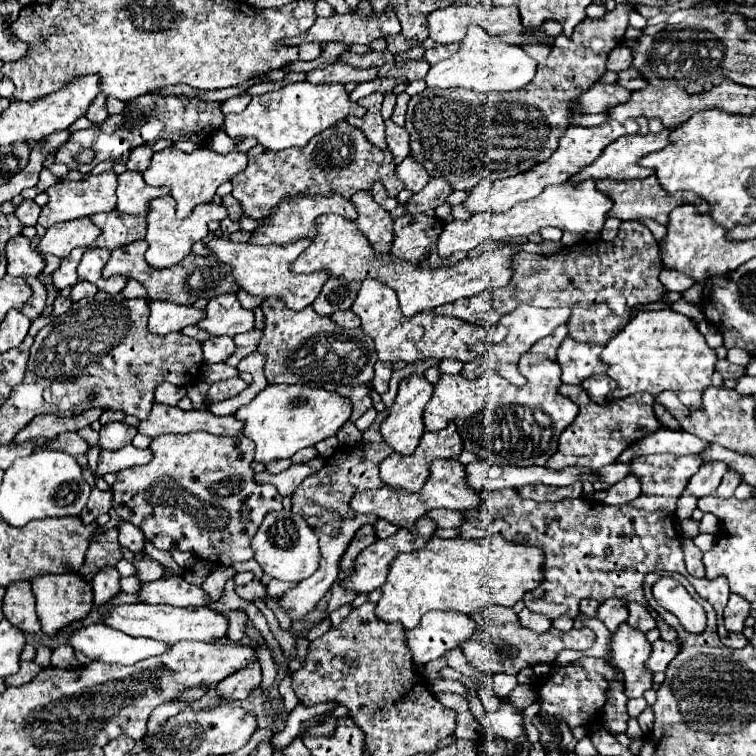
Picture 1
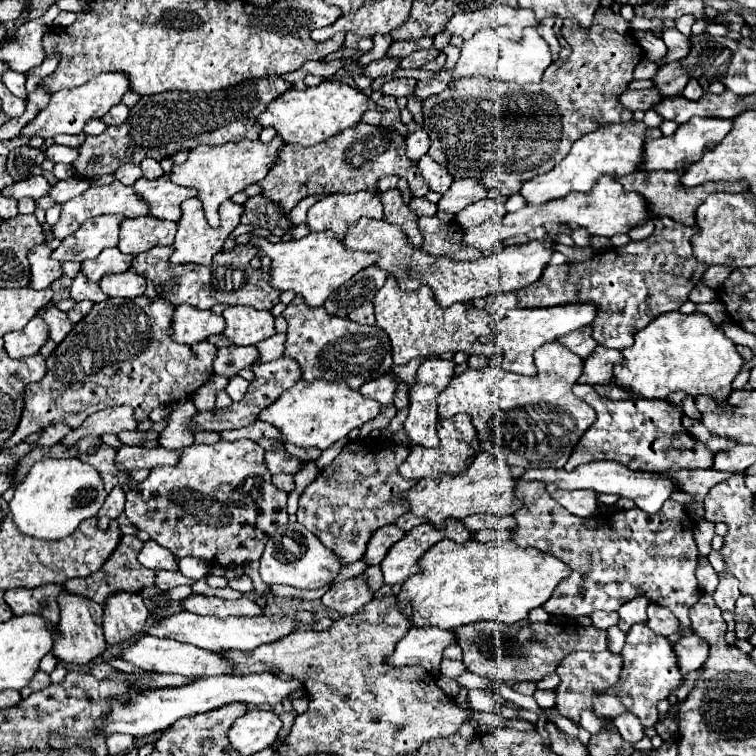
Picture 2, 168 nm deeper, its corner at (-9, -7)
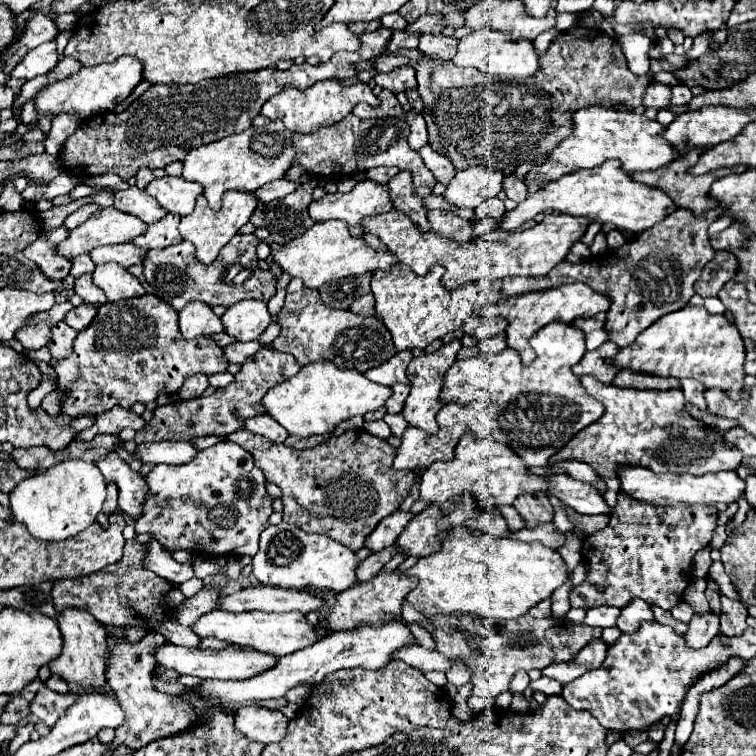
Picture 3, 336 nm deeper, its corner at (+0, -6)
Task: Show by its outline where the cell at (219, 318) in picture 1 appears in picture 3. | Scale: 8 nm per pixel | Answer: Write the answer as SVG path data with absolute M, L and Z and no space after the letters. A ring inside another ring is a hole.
M257 299L231 305L221 319L225 333L235 337L237 341L255 341L271 323L267 305Z

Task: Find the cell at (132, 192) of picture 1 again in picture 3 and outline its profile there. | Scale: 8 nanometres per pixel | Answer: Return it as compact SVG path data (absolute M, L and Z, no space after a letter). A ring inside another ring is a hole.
M163 177L163 179L153 179L147 187L145 193L155 197L157 203L169 211L177 213L181 217L189 215L195 205L195 197L203 193L203 187L191 181L183 181L183 177Z

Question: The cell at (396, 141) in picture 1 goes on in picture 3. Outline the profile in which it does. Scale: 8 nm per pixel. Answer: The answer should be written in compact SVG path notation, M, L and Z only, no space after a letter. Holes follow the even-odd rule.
M411 113L407 117L409 121L409 147L413 151L419 151L423 145L427 145L427 127L425 127L425 119L421 113Z

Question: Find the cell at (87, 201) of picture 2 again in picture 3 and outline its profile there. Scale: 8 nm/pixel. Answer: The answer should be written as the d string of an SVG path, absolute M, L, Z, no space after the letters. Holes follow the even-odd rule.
M131 185L127 191L113 193L113 207L123 213L137 215L145 223L153 223L165 217L165 209L161 209L157 201L153 201L153 197L149 197L145 191L141 191L135 185Z

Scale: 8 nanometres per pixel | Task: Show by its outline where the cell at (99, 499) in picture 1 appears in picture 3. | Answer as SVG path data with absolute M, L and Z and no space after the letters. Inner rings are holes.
M111 483L111 485L107 485L107 499L105 499L103 509L101 509L99 517L97 517L99 525L101 525L101 527L107 527L107 525L109 525L107 519L109 519L109 515L115 513L115 511L117 511L117 485Z

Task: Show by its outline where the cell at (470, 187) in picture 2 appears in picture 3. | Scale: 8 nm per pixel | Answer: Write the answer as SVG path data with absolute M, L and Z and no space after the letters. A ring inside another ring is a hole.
M469 167L457 171L457 175L447 185L443 197L453 207L475 209L481 201L495 197L503 187L501 171L487 167Z

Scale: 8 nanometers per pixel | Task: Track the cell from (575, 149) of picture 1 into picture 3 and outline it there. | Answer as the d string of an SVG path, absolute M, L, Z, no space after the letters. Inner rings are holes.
M585 107L579 109L573 115L575 129L573 133L555 147L555 151L547 157L545 163L537 165L533 171L527 173L525 185L547 185L549 181L557 181L557 177L563 177L567 173L579 171L579 169L591 169L607 159L621 161L621 169L627 173L635 171L655 171L659 167L665 167L671 163L677 155L671 149L671 145L661 137L663 127L657 121L651 121L645 115L633 115L623 113L617 107Z

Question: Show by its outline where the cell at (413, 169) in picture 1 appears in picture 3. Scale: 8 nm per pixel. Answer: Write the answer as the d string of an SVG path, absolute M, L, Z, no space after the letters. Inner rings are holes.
M425 145L421 151L419 151L423 163L429 167L429 171L435 175L435 179L443 185L447 185L453 175L457 173L457 169L453 167L453 163L447 159L447 157L441 157L437 151L433 151L429 145Z

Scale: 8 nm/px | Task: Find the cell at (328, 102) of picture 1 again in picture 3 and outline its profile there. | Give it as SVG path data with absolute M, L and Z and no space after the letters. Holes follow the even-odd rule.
M329 79L329 81L317 81L315 85L311 85L305 91L299 91L299 89L289 87L289 85L283 87L281 93L271 97L263 105L261 115L271 119L271 121L281 119L285 123L285 129L289 129L291 133L313 133L313 131L317 131L321 127L327 127L327 125L333 125L333 123L341 121L361 101L369 103L371 107L379 105L379 99L371 93L371 87L367 83L355 83L355 85L349 85L349 87L347 85L341 87L339 81Z

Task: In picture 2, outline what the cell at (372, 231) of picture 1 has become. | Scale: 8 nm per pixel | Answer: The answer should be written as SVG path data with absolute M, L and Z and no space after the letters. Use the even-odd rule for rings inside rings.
M388 190L384 194L380 194L382 204L384 204L384 220L394 222L398 226L402 226L402 230L408 234L410 242L414 246L422 246L422 234L418 230L418 216L416 212L412 212L408 208L408 204L402 198L400 190Z

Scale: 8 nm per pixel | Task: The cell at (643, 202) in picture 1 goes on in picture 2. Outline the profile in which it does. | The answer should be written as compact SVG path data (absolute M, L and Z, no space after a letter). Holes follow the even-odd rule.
M652 170L652 172L634 172L628 176L618 178L618 182L626 190L634 190L638 194L644 194L650 202L650 210L654 216L670 216L676 222L684 226L694 226L696 224L696 208L706 200L708 194L712 192L744 192L748 190L746 182L706 182L696 188L684 188L682 182L678 180L678 172L666 172L666 170Z

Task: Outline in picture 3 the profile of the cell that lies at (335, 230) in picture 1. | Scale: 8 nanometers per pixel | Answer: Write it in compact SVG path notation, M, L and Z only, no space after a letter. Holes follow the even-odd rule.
M389 211L375 217L365 217L361 221L363 231L377 235L383 245L413 273L425 275L431 267L443 265L447 271L441 277L441 283L455 291L467 283L475 283L481 279L497 281L505 277L539 277L547 275L557 263L561 263L569 251L569 247L579 241L585 233L589 219L587 217L571 217L571 215L547 215L535 227L509 233L503 241L487 241L473 239L467 245L453 245L453 241L437 235L437 233L419 233L419 229L409 221L409 217L401 211Z

